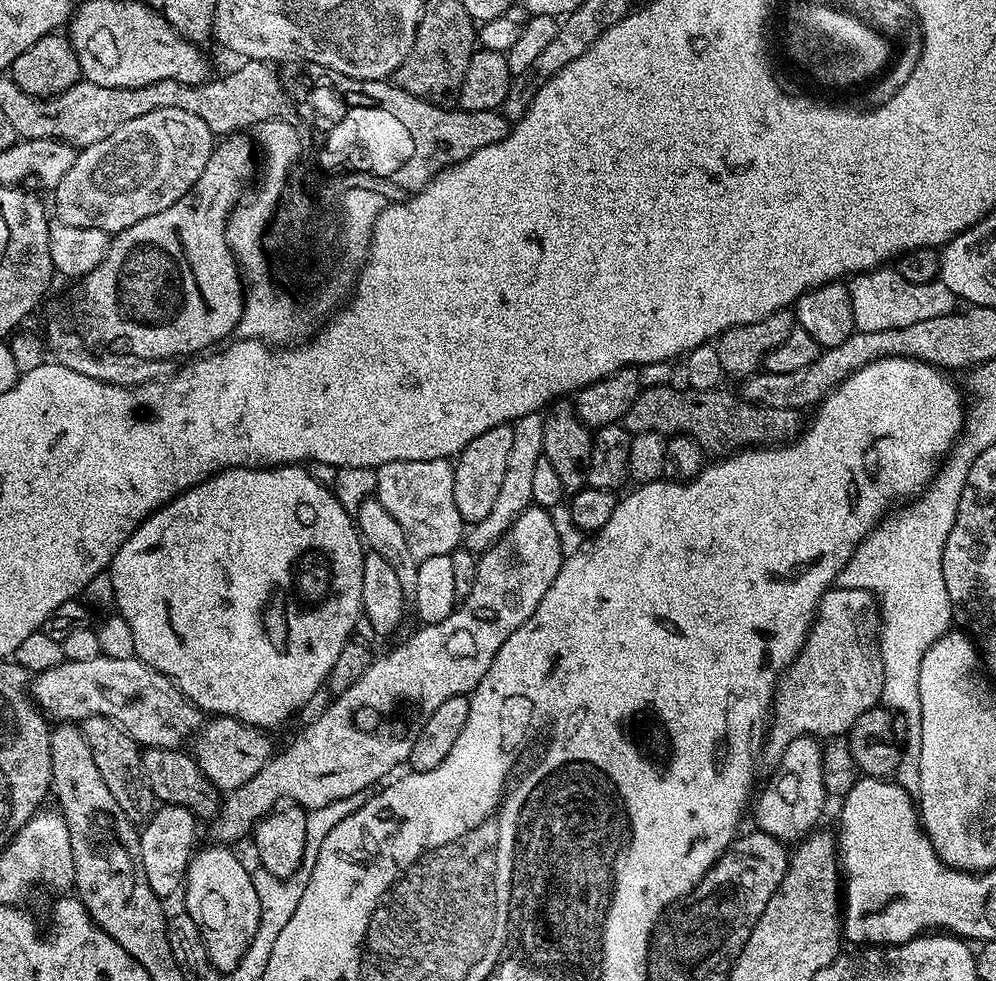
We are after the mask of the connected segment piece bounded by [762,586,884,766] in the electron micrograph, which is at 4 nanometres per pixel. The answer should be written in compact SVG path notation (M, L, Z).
M833 586L820 599L820 607L816 609L816 618L812 622L812 630L808 633L802 650L796 660L780 677L776 685L774 697L774 715L766 728L768 741L762 748L762 756L772 766L779 764L782 754L786 754L786 746L794 742L794 738L815 736L831 738L844 736L854 726L854 722L866 710L877 707L884 695L884 663L880 657L880 629L882 617L880 606L875 596L865 588L842 588Z

